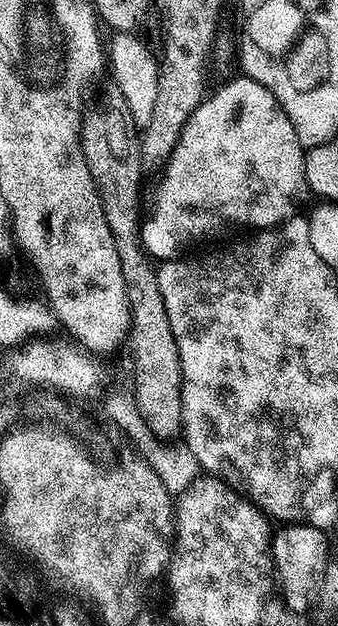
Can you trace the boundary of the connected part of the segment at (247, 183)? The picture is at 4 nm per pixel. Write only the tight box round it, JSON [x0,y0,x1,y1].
[141,75,307,262]

